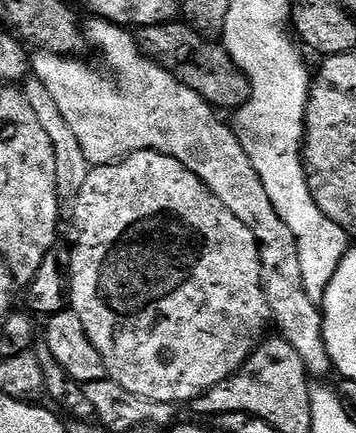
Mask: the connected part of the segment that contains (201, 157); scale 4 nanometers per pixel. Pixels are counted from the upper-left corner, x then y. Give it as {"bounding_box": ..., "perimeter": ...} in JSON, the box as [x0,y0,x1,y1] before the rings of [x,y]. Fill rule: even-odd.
{"bounding_box":[31,18,333,376],"perimeter":[[[90,18],[88,22],[89,24],[85,23],[83,27],[86,40],[101,50],[110,76],[80,63],[82,60],[77,57],[52,55],[51,52],[38,50],[31,59],[32,74],[39,81],[43,81],[47,93],[51,93],[55,105],[59,105],[59,113],[63,113],[63,121],[71,125],[71,133],[75,133],[75,141],[79,141],[83,157],[87,157],[90,165],[98,167],[116,163],[136,151],[158,151],[167,157],[175,157],[175,161],[184,165],[211,194],[219,197],[224,207],[231,209],[231,213],[235,213],[235,217],[243,221],[243,225],[257,242],[261,262],[261,284],[265,287],[267,301],[270,303],[272,322],[275,327],[277,323],[278,329],[281,330],[278,331],[280,338],[286,339],[295,349],[295,353],[299,353],[310,376],[330,374],[333,371],[333,362],[329,360],[325,339],[321,336],[321,313],[303,289],[303,272],[299,269],[299,251],[295,245],[295,237],[291,237],[291,229],[287,229],[279,213],[275,213],[275,205],[271,205],[271,197],[267,197],[263,181],[259,181],[243,145],[237,140],[236,130],[230,124],[228,127],[217,116],[220,114],[210,107],[203,97],[199,97],[199,93],[187,89],[187,85],[167,73],[167,69],[163,69],[152,59],[145,58],[137,47],[132,30],[117,27],[106,19]]]}

